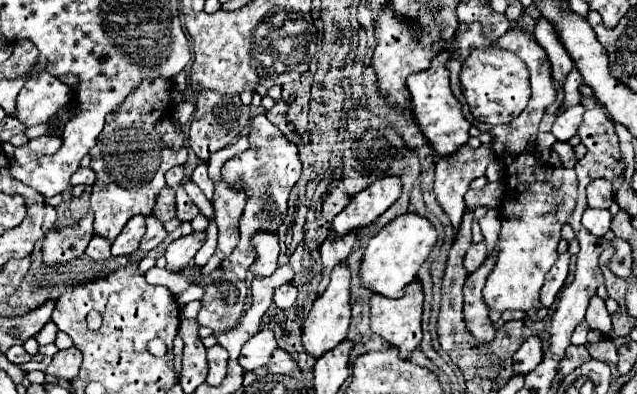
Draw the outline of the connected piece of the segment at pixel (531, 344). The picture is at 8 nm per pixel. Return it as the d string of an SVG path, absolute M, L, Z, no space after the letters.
M532 335L520 345L514 355L514 373L528 373L542 361L542 341L544 339L540 335Z

